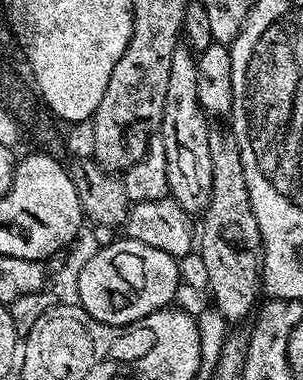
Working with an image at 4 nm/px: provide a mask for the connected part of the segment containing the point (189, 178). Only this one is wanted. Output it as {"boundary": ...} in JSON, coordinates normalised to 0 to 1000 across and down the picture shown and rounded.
{"boundary":[[[611,121],[571,132],[558,226],[548,229],[538,316],[518,353],[545,374],[545,426],[558,426],[558,513],[634,563],[667,561],[696,532],[703,426],[690,405],[686,303],[653,258],[657,161]]]}

